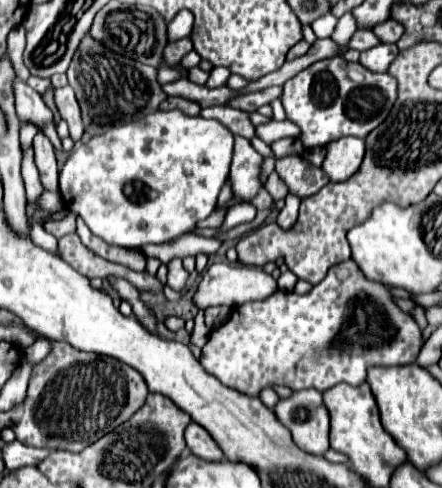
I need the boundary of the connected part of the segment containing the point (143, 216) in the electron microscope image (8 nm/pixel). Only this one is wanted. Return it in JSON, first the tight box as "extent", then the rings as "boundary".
{"extent":[60,110,234,248],"boundary":[[[158,110],[154,114],[148,114],[146,118],[140,118],[140,120],[134,120],[134,122],[126,122],[122,126],[112,126],[104,134],[88,138],[86,142],[84,140],[76,142],[72,152],[70,152],[70,156],[68,156],[68,160],[66,160],[66,164],[64,164],[64,168],[62,168],[62,172],[60,172],[60,196],[62,196],[62,202],[64,202],[66,210],[72,210],[74,214],[78,214],[96,236],[100,236],[104,242],[108,242],[112,246],[142,248],[146,244],[174,242],[176,238],[184,236],[186,232],[194,230],[200,220],[208,218],[216,210],[218,194],[220,194],[220,190],[226,184],[228,174],[230,174],[232,152],[234,152],[234,134],[222,122],[208,120],[208,118],[202,118],[202,116],[188,116],[188,114],[182,114],[182,110],[168,110],[168,112]]]}

